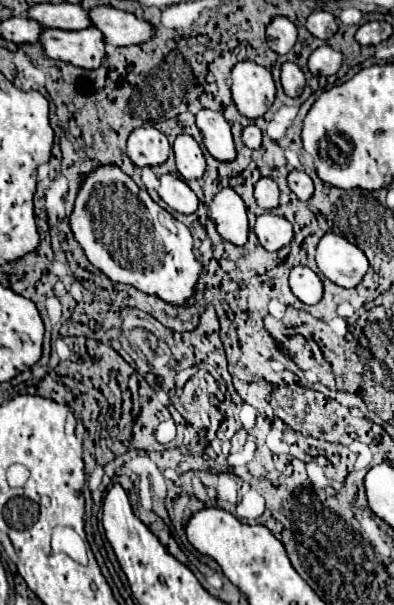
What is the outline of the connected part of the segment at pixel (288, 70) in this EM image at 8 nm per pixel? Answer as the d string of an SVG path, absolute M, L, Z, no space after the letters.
M287 61L287 63L281 65L281 87L283 87L283 91L289 97L301 95L303 87L305 87L305 75L303 75L303 71L295 63L291 63L291 61Z

